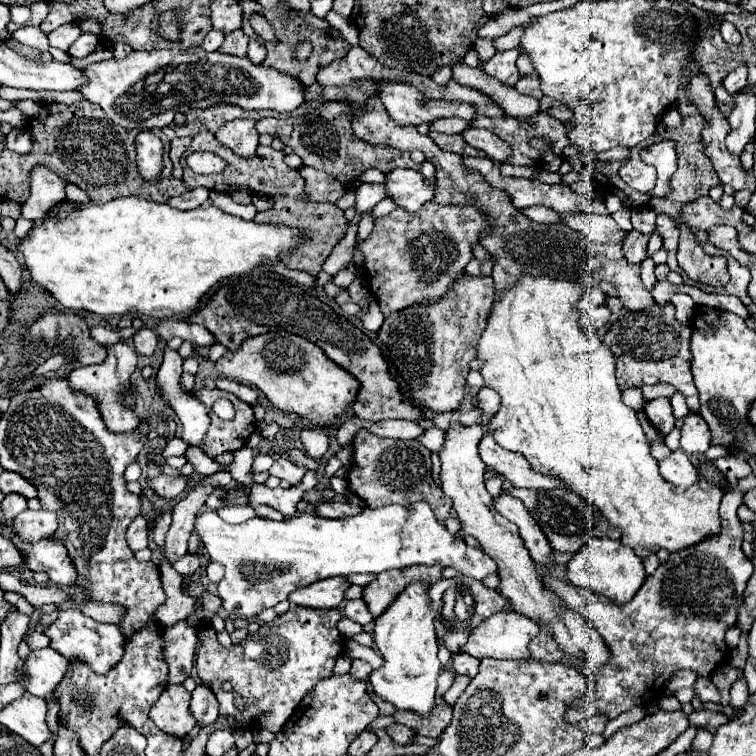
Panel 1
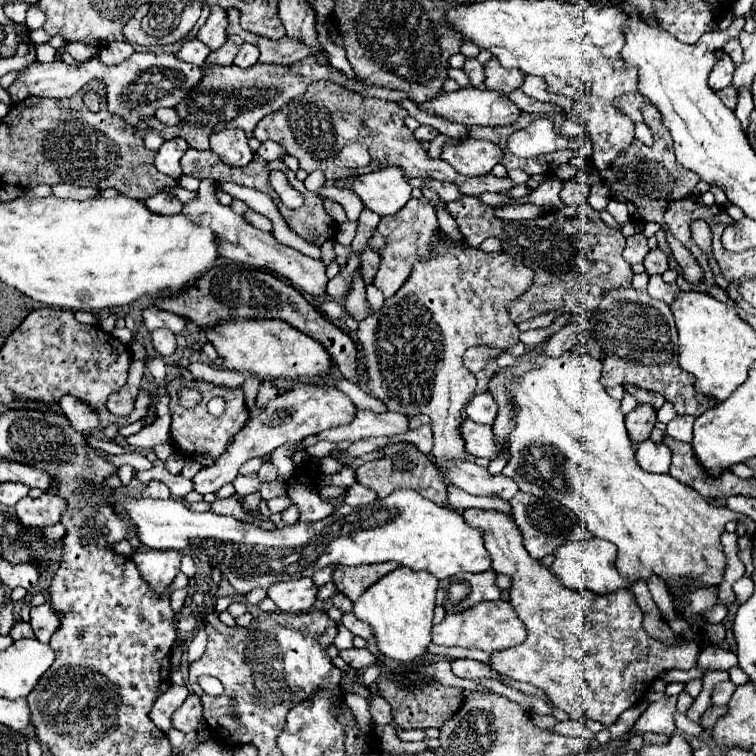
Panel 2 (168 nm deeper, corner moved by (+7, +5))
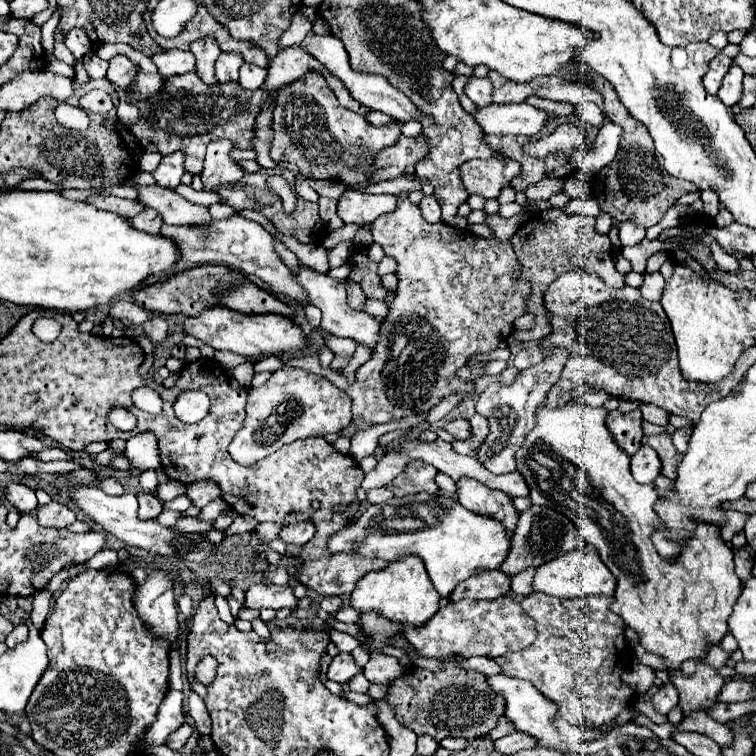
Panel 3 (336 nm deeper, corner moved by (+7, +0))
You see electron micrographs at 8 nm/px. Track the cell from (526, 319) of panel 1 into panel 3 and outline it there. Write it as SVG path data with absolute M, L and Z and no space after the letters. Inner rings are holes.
M575 401L561 407L539 405L535 411L537 425L515 455L517 471L529 487L533 505L561 511L574 521L583 539L599 551L599 557L617 579L613 613L639 633L647 651L667 659L683 713L707 709L717 701L717 693L725 683L723 677L709 667L699 667L695 675L685 677L679 663L703 657L707 647L719 643L727 633L727 619L743 589L733 571L733 551L725 547L721 531L703 521L695 521L695 531L683 545L681 555L663 559L655 551L651 535L665 529L653 509L659 501L657 487L653 483L639 485L633 479L629 455L615 443L605 423L607 415L603 409Z

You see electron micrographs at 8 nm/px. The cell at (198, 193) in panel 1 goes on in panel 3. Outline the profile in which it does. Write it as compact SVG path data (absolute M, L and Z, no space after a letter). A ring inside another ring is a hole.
M145 209L133 217L133 227L141 229L145 233L151 233L151 235L157 235L161 225L163 225L163 219L155 209Z

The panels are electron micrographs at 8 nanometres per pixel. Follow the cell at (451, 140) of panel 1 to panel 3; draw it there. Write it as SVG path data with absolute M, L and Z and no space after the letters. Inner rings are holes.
M471 159L465 161L461 167L461 179L465 189L473 195L481 195L485 199L497 197L499 191L519 175L521 167L513 159Z

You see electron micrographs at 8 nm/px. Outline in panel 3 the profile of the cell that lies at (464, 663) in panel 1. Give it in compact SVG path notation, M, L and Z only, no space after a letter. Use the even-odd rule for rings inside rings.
M499 673L499 675L487 677L487 683L489 683L491 691L495 691L497 695L501 695L505 699L507 717L513 721L517 731L523 731L523 733L533 735L535 739L541 739L541 747L551 747L551 749L567 751L565 743L561 741L561 735L551 725L553 717L557 717L557 707L553 707L553 703L549 703L529 681L513 679L513 677L507 677L507 675Z

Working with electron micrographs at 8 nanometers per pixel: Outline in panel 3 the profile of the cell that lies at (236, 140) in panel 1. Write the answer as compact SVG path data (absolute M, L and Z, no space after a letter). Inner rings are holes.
M227 139L209 143L207 157L205 157L203 171L201 171L201 181L207 191L211 191L213 187L217 187L221 183L235 183L243 177L245 171L229 155L233 149L235 149L233 141L229 143Z

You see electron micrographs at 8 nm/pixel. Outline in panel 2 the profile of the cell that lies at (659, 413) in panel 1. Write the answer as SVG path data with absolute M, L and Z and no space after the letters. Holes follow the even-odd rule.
M637 404L637 408L625 416L625 426L631 442L639 444L647 440L655 422L657 422L657 412L647 404Z

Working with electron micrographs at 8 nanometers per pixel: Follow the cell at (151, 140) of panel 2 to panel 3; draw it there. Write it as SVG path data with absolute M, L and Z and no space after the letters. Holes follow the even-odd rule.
M139 153L137 155L137 167L139 167L139 171L153 173L155 167L159 165L159 161L161 161L161 155L157 155L157 153Z

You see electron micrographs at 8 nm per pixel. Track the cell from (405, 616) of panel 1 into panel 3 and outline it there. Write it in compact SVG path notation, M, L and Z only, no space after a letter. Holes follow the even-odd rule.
M399 559L397 563L391 563L385 571L371 571L357 583L357 589L353 591L349 605L359 613L371 613L375 611L379 617L399 623L401 627L423 627L437 611L439 611L439 595L429 583L429 577L425 575L425 567L421 559Z

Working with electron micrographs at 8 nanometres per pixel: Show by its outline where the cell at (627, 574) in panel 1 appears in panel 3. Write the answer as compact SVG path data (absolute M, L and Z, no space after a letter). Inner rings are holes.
M583 545L571 553L565 553L549 563L543 563L533 581L533 591L541 591L551 597L591 597L591 595L615 595L615 577L597 555L593 545Z

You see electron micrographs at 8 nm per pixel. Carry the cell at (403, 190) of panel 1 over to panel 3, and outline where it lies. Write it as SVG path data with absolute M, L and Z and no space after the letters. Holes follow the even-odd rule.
M347 189L339 197L337 205L337 213L343 219L343 223L355 223L355 225L373 223L379 215L393 213L395 209L397 209L395 195L371 195L357 189Z

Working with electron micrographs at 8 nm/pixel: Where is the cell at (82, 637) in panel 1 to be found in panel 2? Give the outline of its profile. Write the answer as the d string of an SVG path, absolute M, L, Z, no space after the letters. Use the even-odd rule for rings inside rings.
M41 604L41 606L33 606L31 608L31 626L33 632L37 636L39 642L49 642L49 638L53 636L53 632L59 628L59 616L51 610L51 604Z

